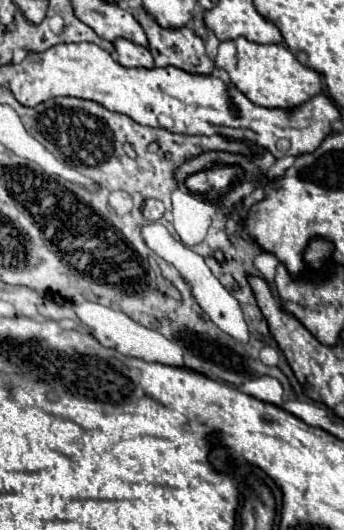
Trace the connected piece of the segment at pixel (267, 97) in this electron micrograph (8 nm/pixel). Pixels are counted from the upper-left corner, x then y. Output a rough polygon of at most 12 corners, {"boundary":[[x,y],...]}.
{"boundary":[[222,41],[216,65],[260,107],[300,107],[324,75],[284,45]]}

